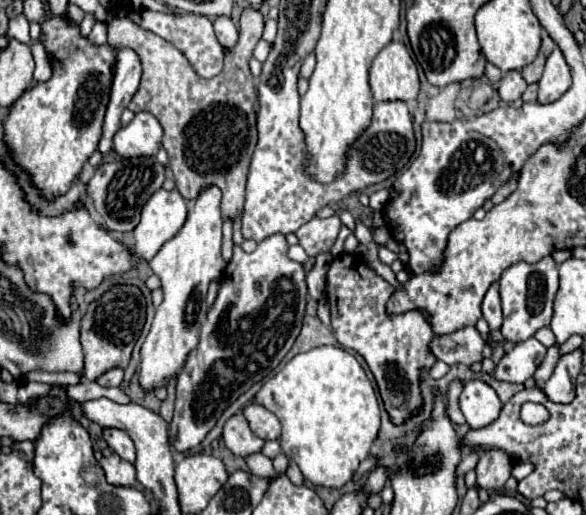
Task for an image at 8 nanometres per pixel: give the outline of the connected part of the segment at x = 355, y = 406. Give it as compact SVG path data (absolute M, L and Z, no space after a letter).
M315 347L295 355L277 375L263 383L255 397L251 397L245 405L251 403L261 403L265 409L279 417L283 425L283 435L279 439L281 451L301 469L305 479L315 485L343 487L353 477L359 463L367 459L379 431L379 405L373 385L361 369L359 361L341 347Z

